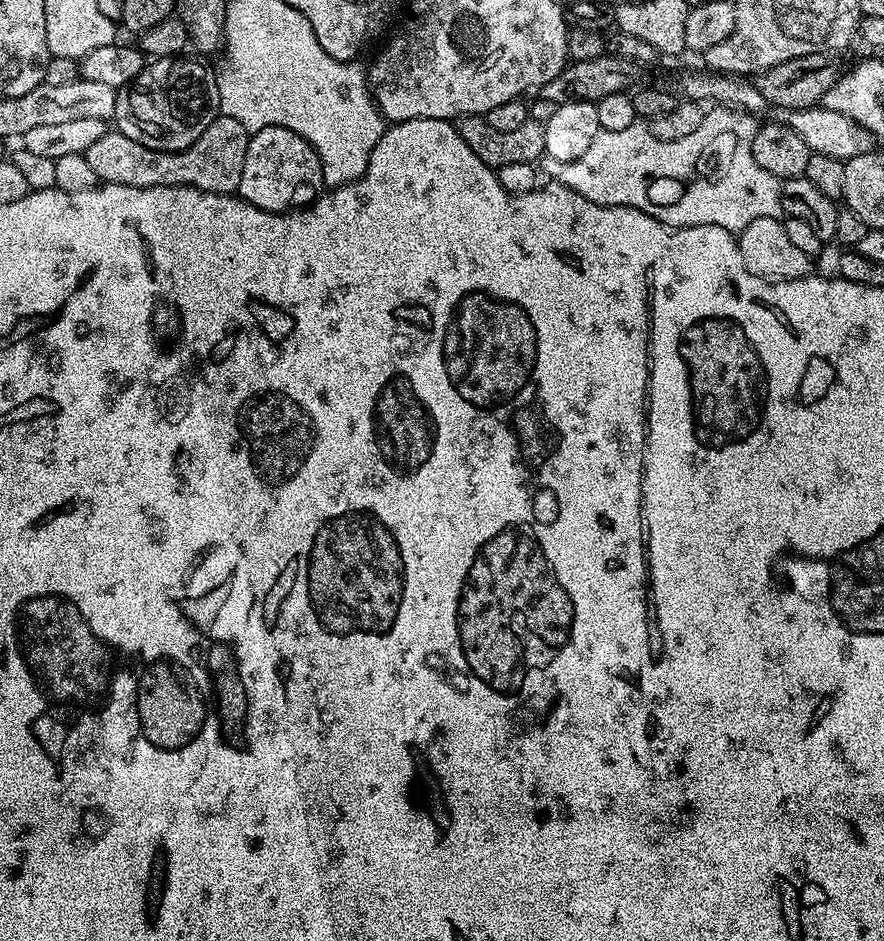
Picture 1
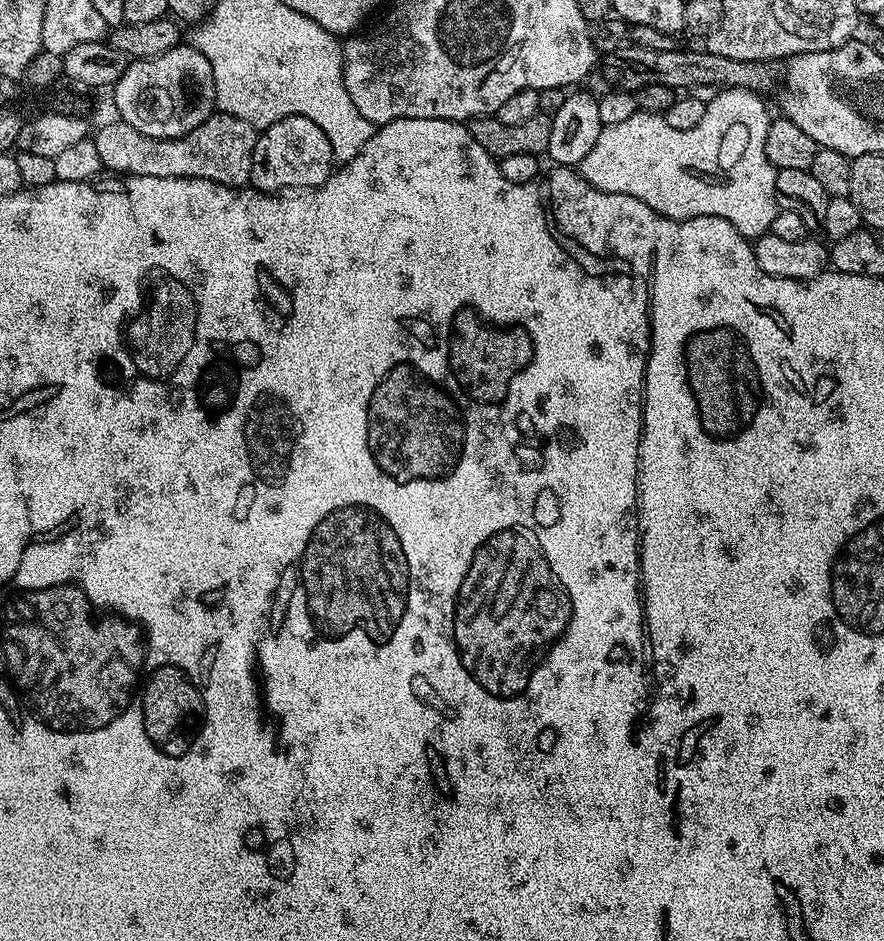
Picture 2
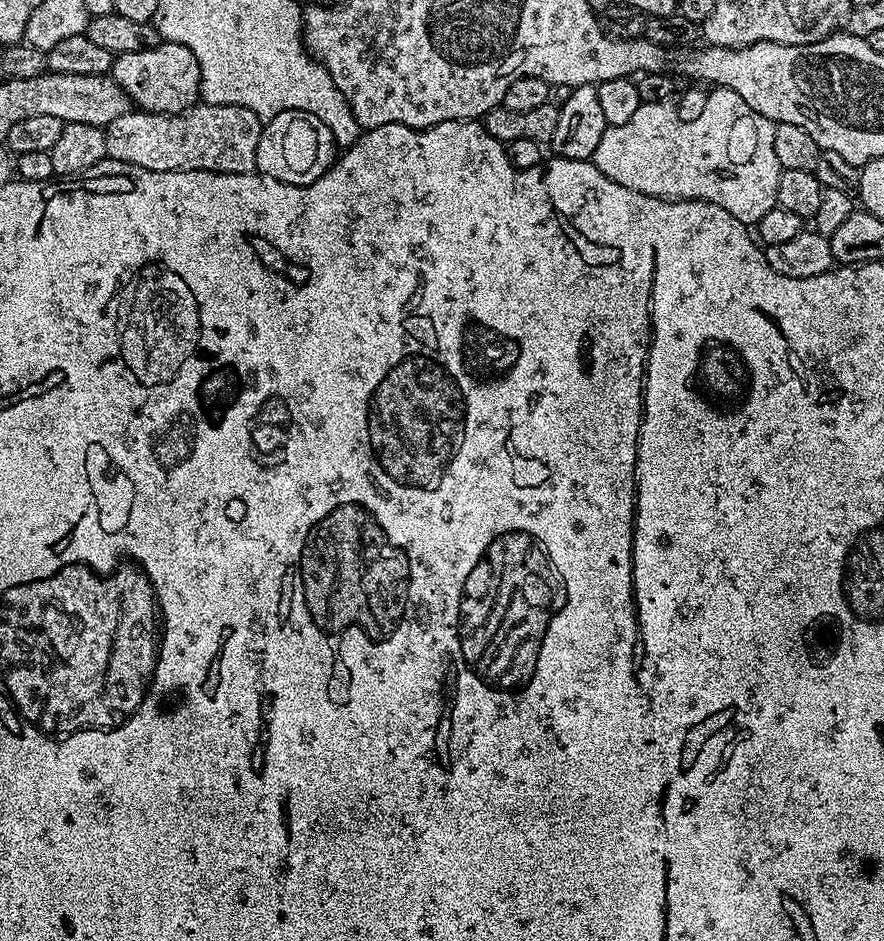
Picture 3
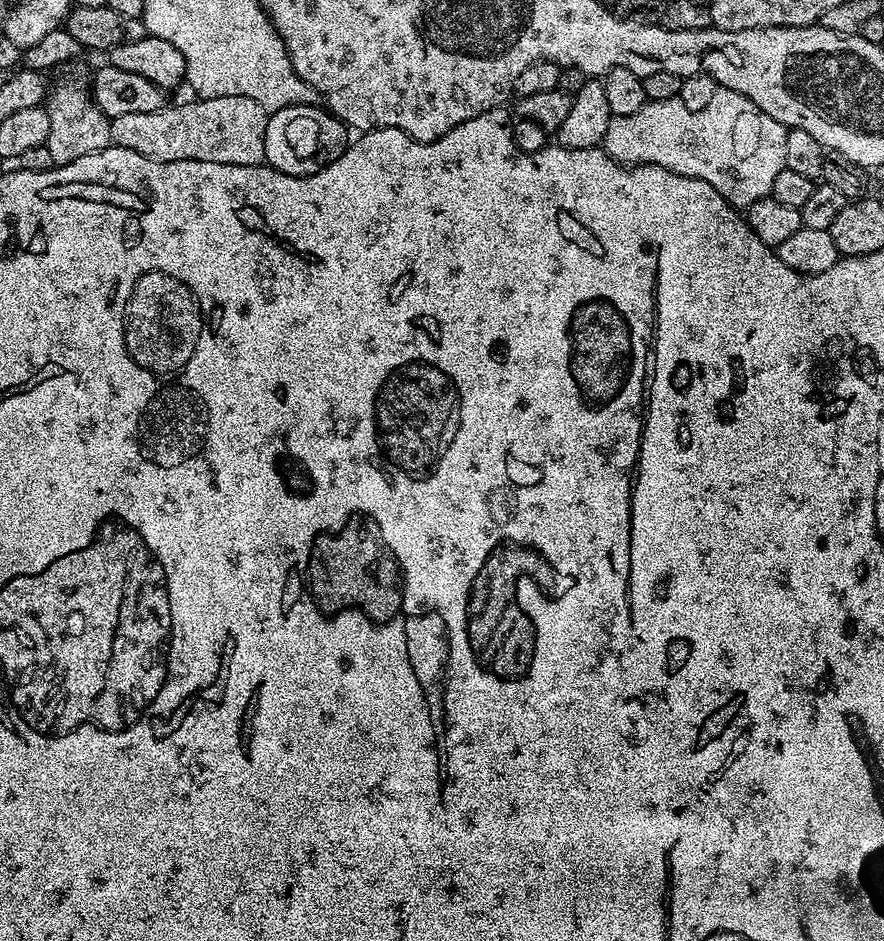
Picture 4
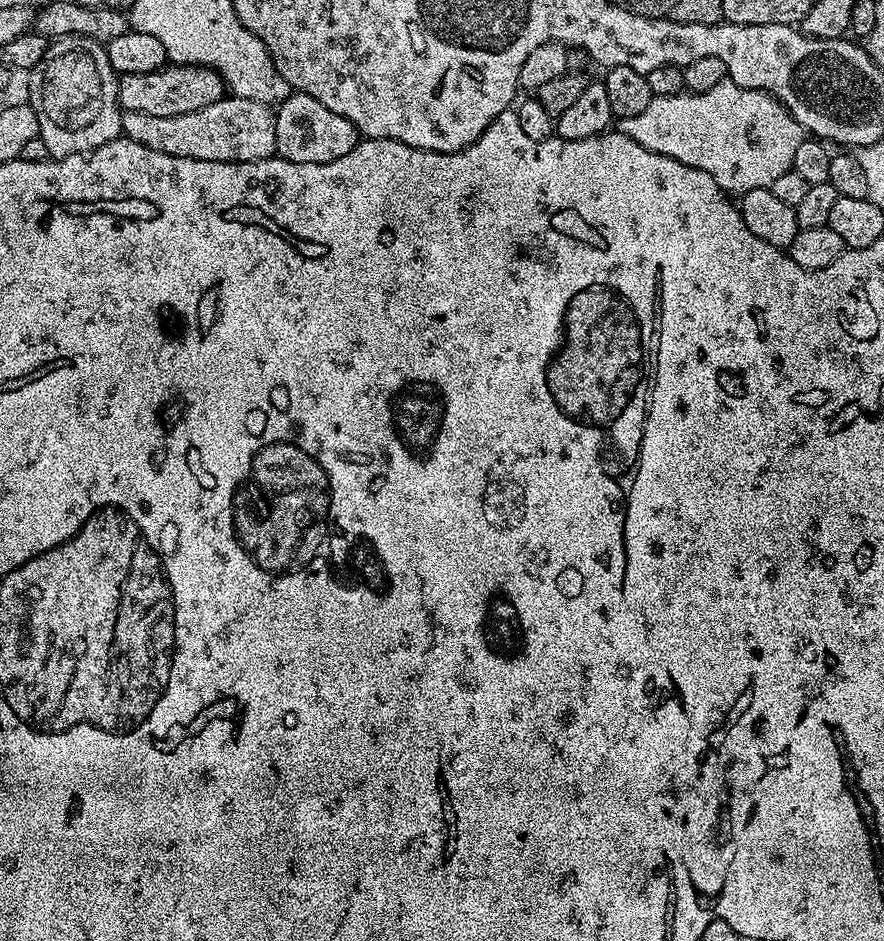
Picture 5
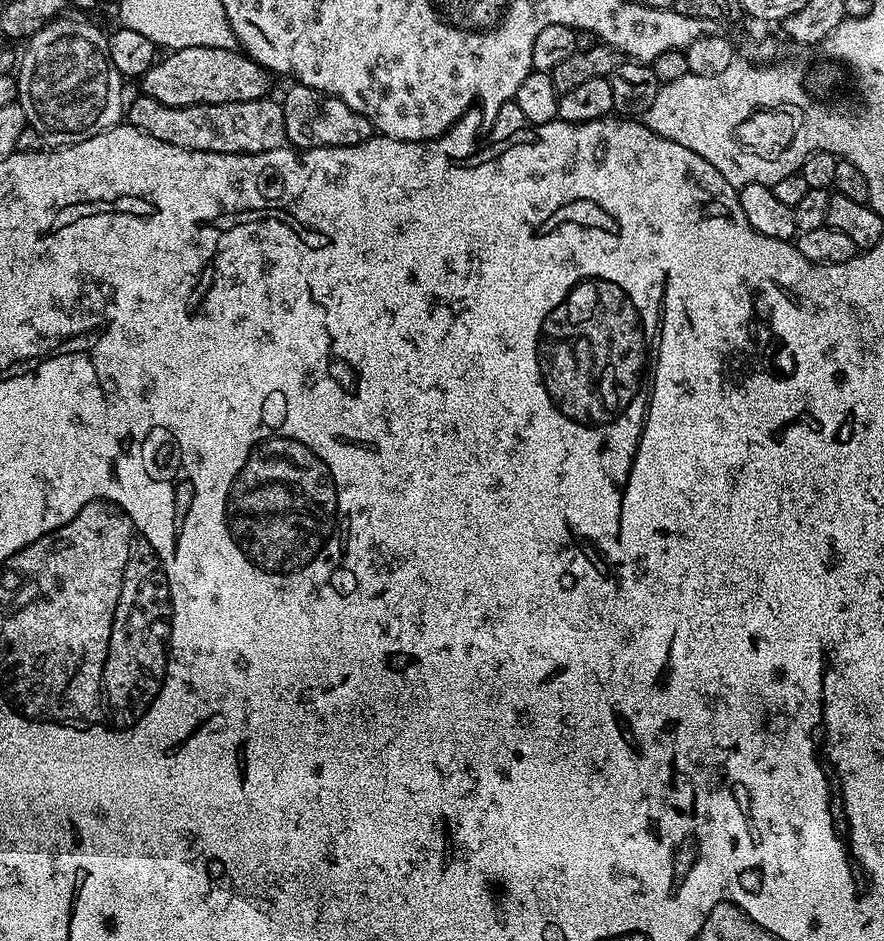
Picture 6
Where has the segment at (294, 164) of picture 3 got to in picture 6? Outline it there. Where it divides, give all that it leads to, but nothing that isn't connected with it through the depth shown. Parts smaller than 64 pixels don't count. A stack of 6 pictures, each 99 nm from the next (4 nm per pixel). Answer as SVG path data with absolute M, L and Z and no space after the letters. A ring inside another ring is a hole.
M298 83L291 85L285 96L282 96L284 117L286 118L287 143L293 148L333 148L334 146L354 146L374 135L372 123L367 116L358 114L358 110L350 110L346 102L337 96L328 96L324 92L314 90L310 86Z

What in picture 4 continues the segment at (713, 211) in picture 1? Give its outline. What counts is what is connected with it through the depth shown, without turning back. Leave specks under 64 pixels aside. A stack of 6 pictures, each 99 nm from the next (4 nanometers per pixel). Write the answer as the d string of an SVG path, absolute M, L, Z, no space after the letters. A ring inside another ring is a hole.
M717 87L714 98L703 110L691 112L682 106L679 98L666 102L649 100L634 114L613 116L606 130L603 149L620 164L635 166L637 164L653 164L662 166L679 176L698 178L702 182L710 182L722 198L737 210L747 210L754 202L771 196L774 178L782 174L786 162L786 138L788 129L782 122L770 118L750 98L738 94L729 88Z

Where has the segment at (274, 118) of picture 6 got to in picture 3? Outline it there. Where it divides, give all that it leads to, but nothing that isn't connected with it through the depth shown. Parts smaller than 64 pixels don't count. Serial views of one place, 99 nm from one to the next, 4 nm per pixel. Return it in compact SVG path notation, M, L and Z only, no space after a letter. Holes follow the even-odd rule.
M198 102L173 116L133 110L122 114L122 118L114 118L103 130L109 160L159 172L206 170L242 174L256 172L262 117L254 110L246 110L246 106Z

